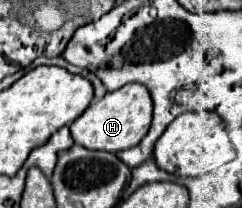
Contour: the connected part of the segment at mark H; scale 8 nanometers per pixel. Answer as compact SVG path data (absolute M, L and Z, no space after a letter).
M126 84L114 92L106 92L98 102L90 104L80 118L70 124L70 134L76 144L88 150L120 152L136 146L148 132L152 122L152 98L142 84Z

